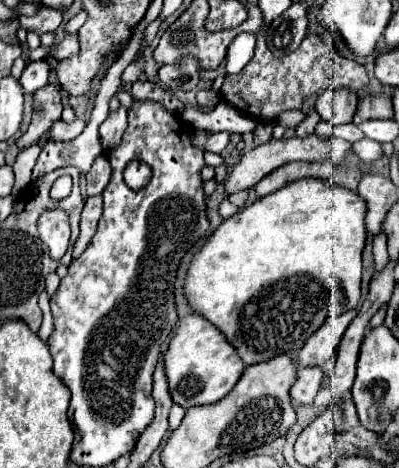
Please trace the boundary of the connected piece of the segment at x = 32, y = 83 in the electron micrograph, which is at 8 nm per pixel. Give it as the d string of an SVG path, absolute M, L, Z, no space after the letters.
M45 60L29 62L27 68L23 70L23 76L19 78L23 90L29 94L35 94L39 88L43 88L47 80L49 80L49 64Z

